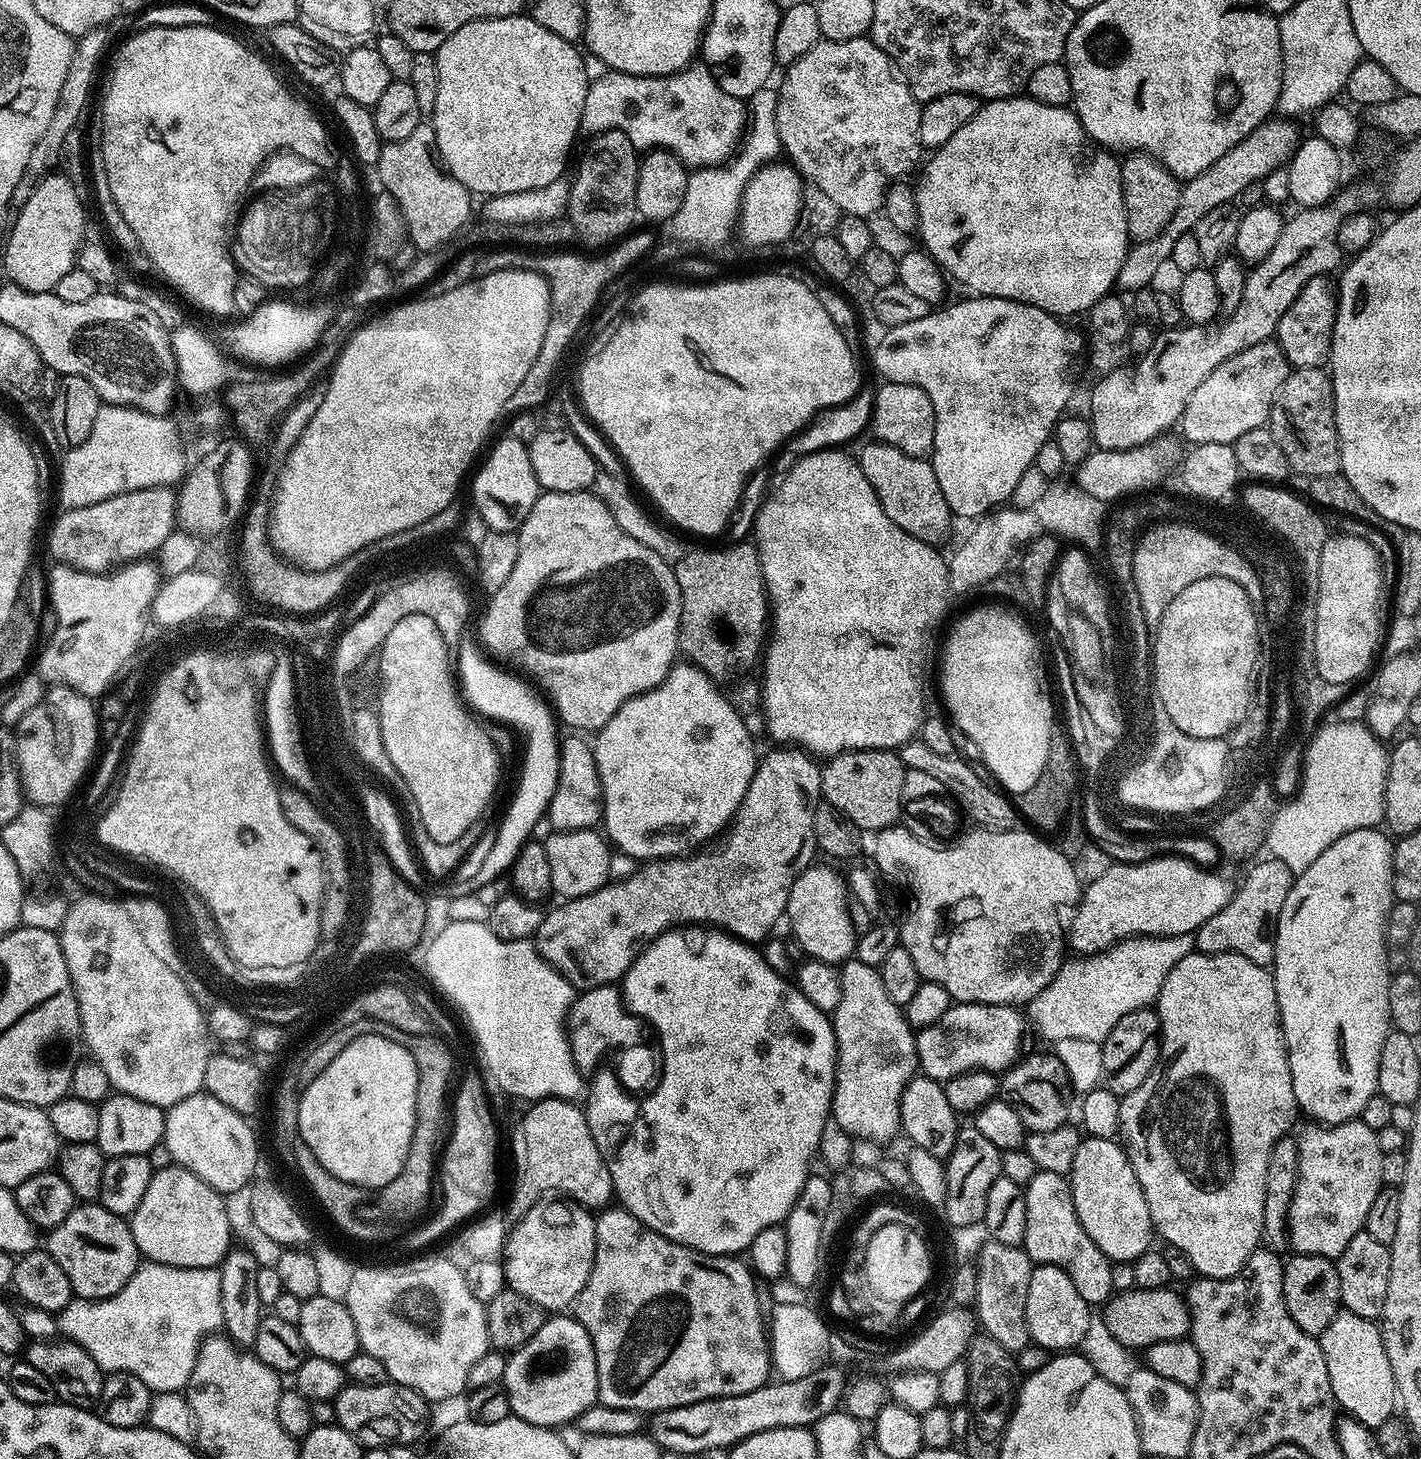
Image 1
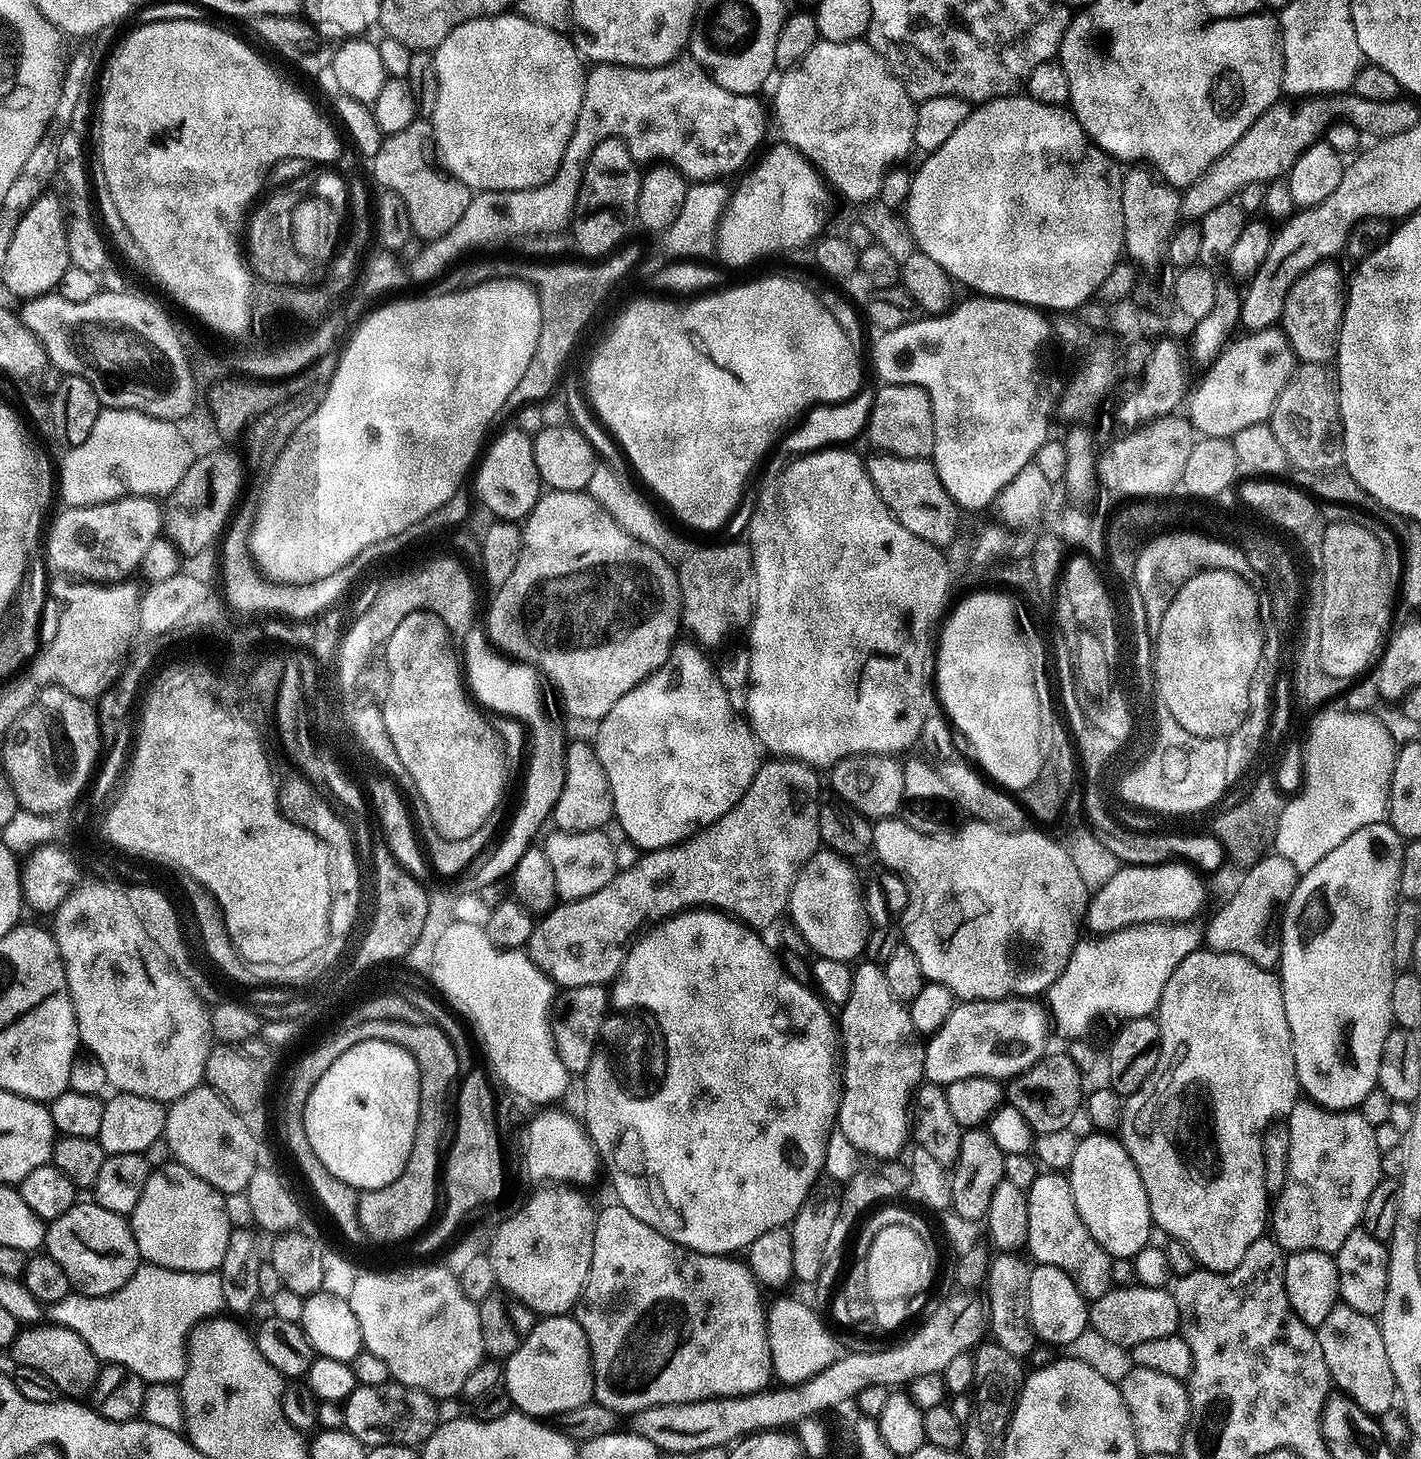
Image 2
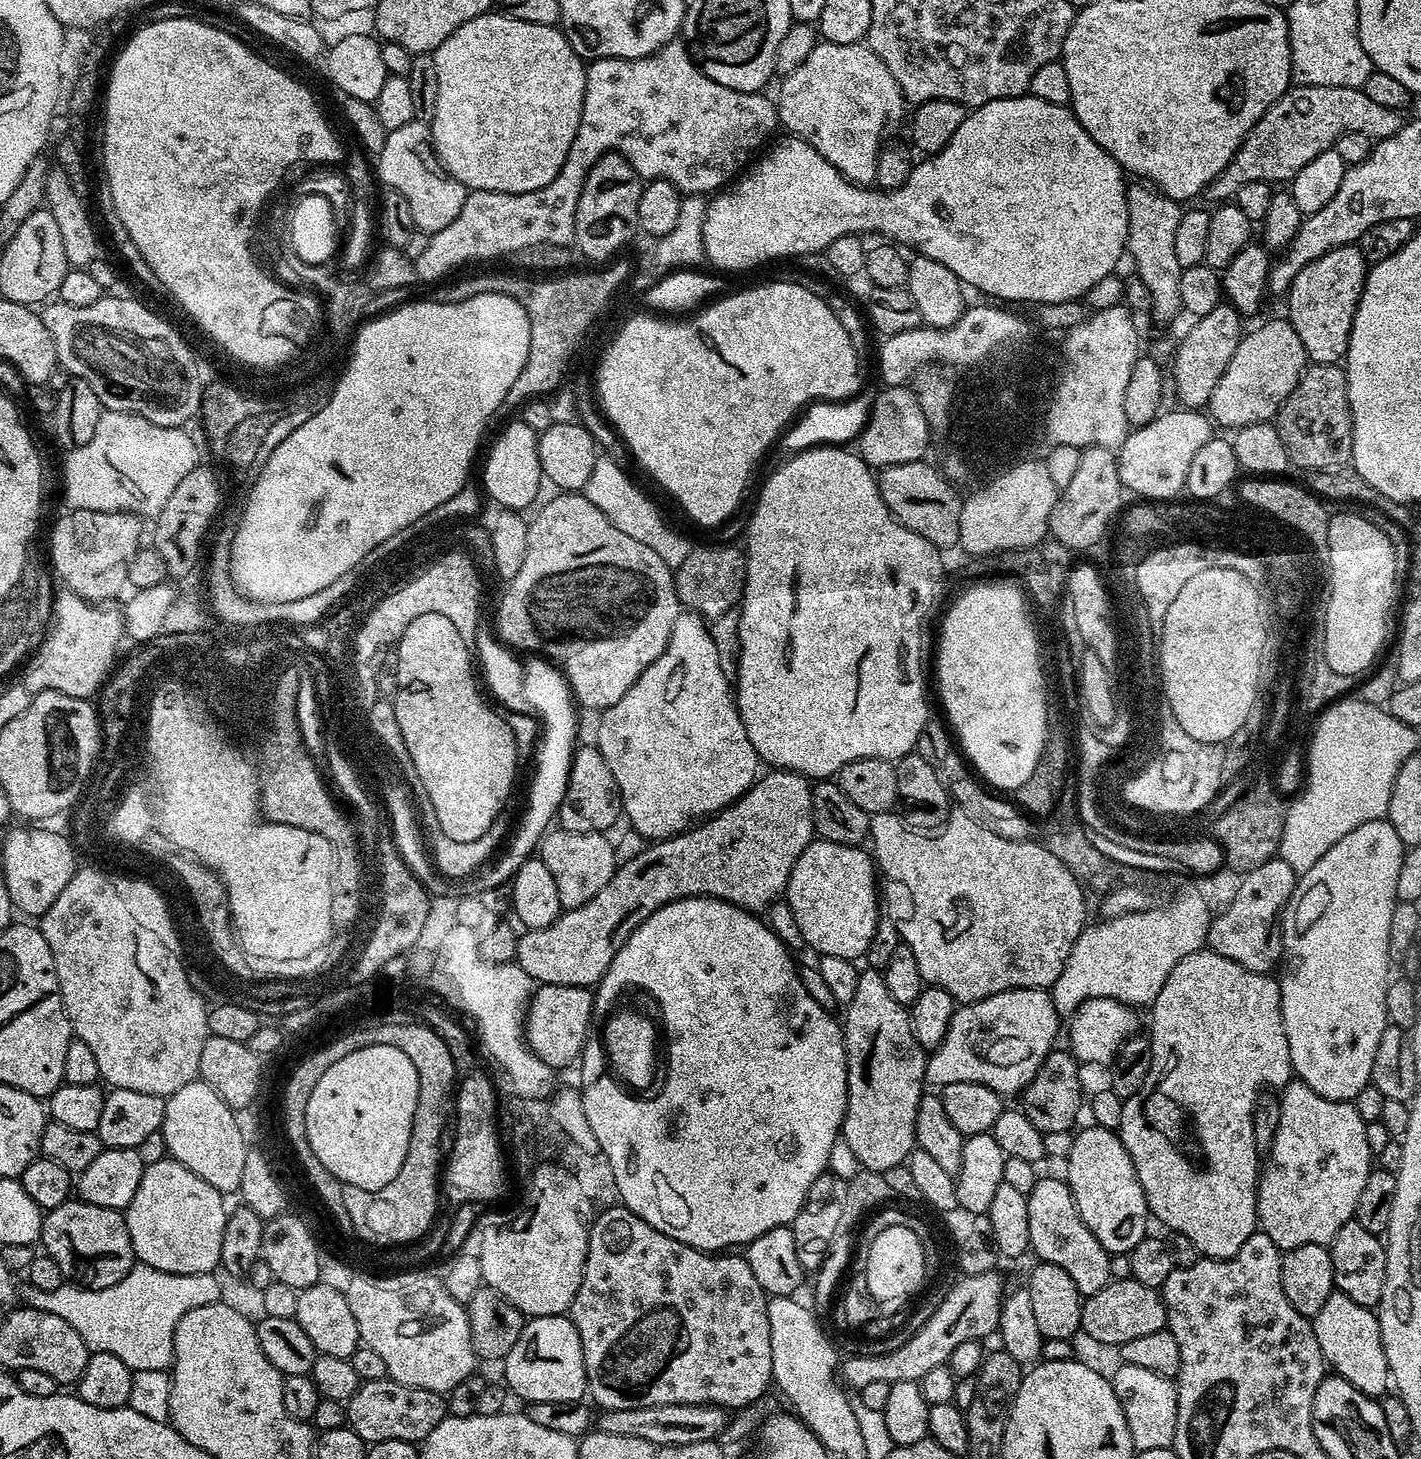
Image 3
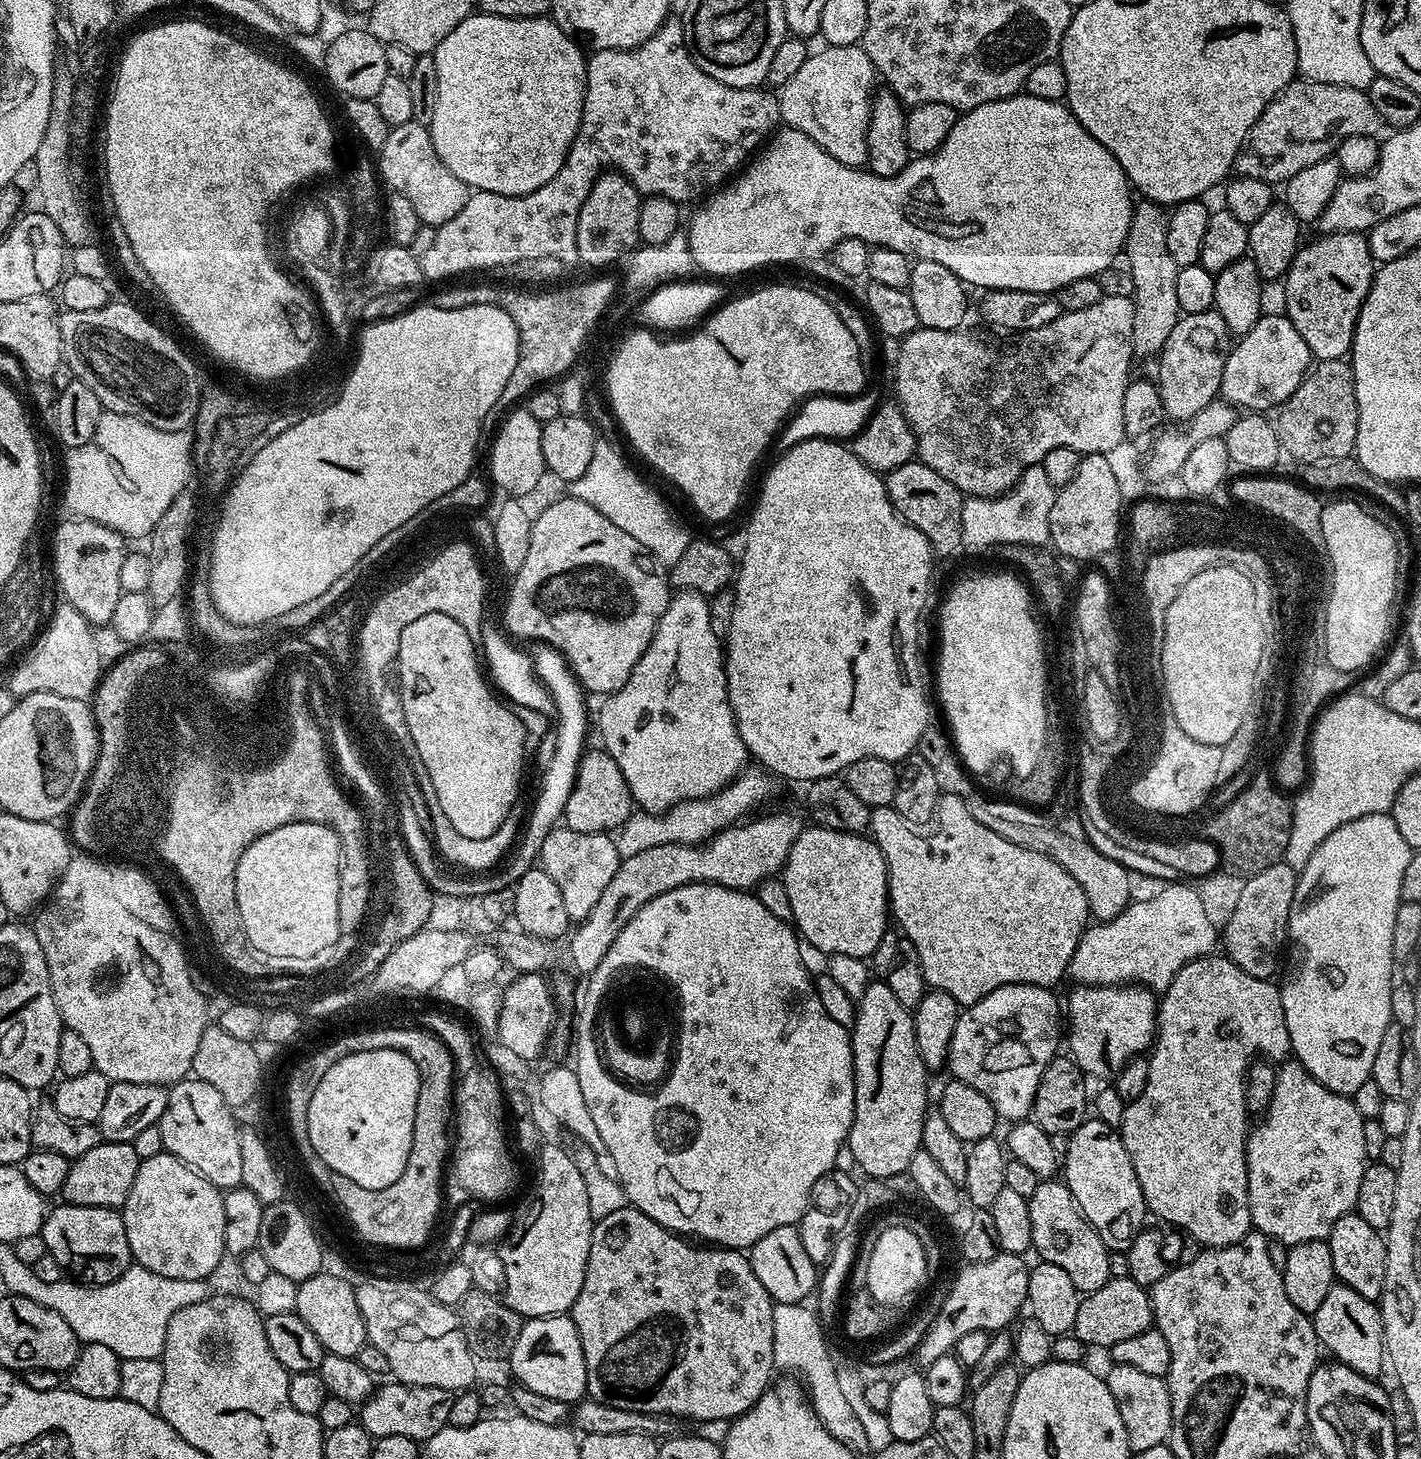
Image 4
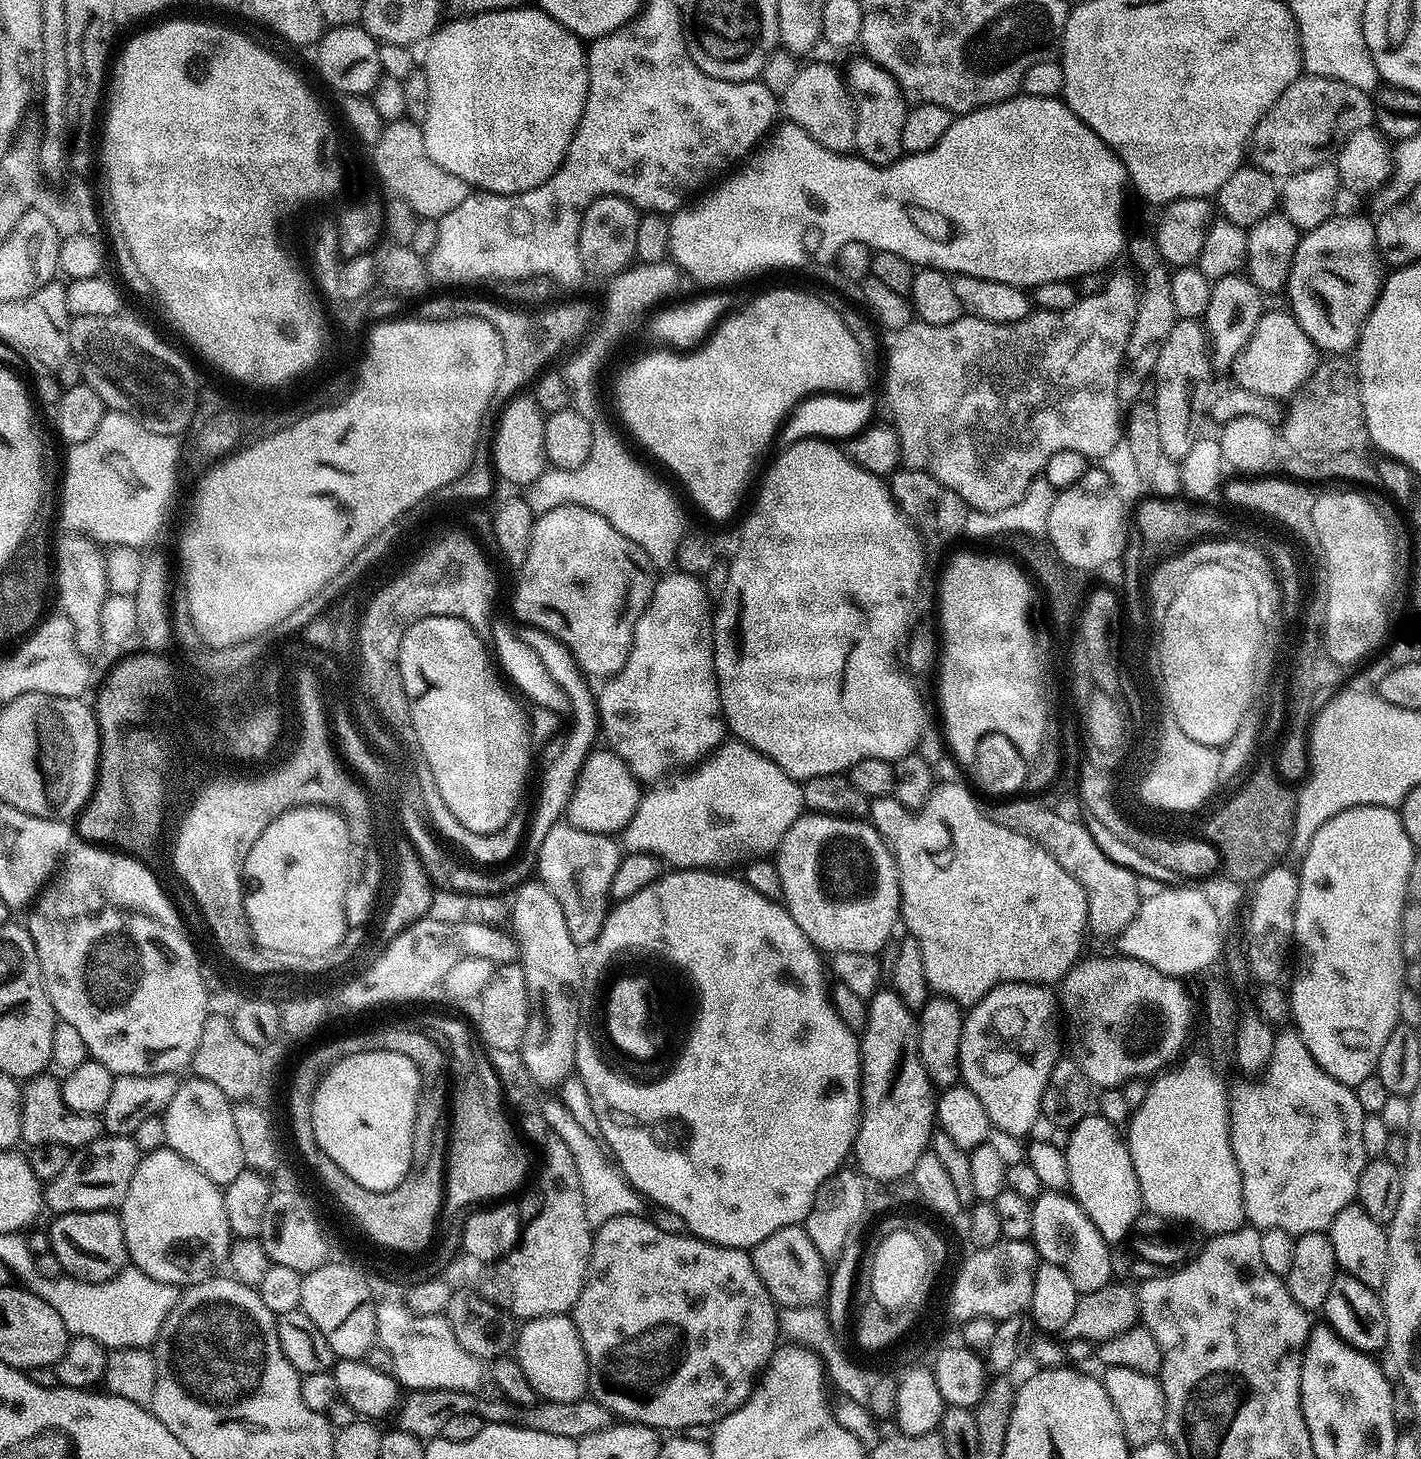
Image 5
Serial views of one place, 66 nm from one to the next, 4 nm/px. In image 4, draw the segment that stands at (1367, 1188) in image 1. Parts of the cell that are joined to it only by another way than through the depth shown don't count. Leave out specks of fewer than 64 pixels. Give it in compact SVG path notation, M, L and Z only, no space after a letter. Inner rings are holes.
M1292 1058L1279 1065L1276 1074L1276 1085L1274 1086L1274 1096L1266 1114L1259 1121L1260 1124L1251 1129L1248 1134L1248 1145L1246 1146L1246 1166L1248 1167L1248 1197L1250 1198L1250 1218L1255 1231L1268 1237L1269 1241L1276 1240L1283 1246L1301 1244L1302 1242L1314 1242L1315 1240L1327 1240L1330 1230L1334 1230L1334 1222L1342 1218L1348 1212L1353 1211L1358 1198L1358 1186L1362 1186L1362 1174L1368 1167L1370 1161L1366 1154L1366 1138L1362 1135L1364 1129L1364 1116L1358 1114L1358 1106L1354 1106L1351 1096L1343 1096L1318 1082L1307 1072L1300 1061Z

